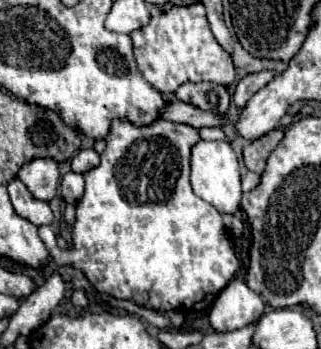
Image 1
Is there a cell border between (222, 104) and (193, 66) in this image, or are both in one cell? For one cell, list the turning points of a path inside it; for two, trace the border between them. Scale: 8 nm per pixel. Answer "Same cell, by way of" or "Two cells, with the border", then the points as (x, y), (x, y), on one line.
Two cells, with the border (174, 96), (176, 90), (186, 82), (211, 82), (214, 84), (220, 84), (220, 86), (225, 86), (228, 89)

